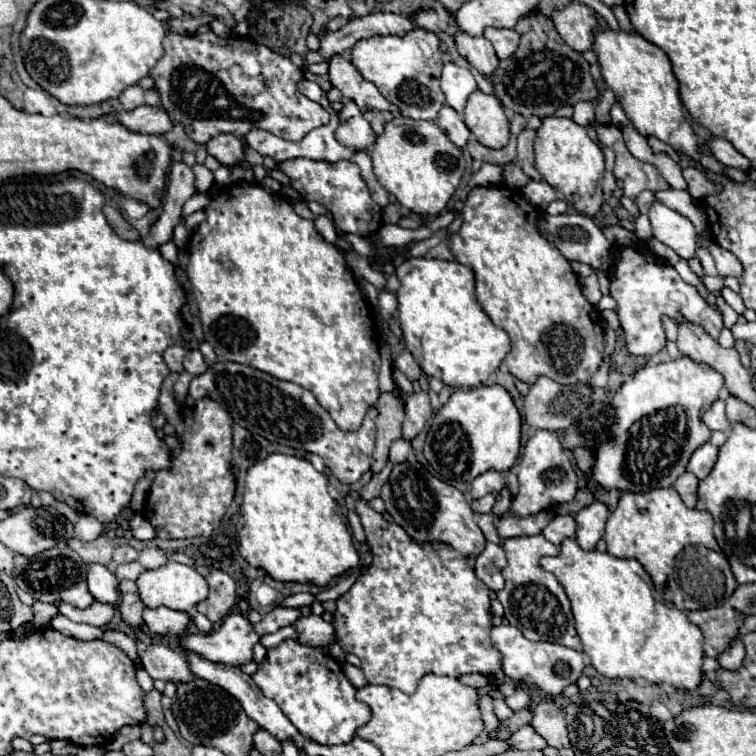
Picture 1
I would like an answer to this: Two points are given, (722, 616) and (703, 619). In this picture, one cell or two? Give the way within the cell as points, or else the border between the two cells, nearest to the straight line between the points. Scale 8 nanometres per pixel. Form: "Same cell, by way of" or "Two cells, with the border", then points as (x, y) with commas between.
Same cell, by way of (706, 616)

